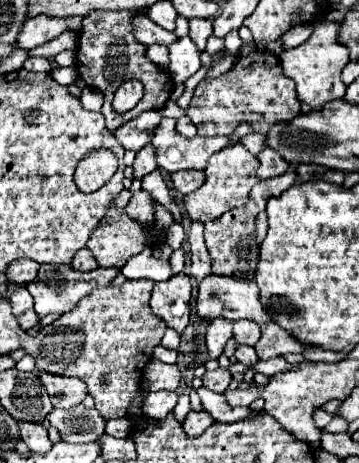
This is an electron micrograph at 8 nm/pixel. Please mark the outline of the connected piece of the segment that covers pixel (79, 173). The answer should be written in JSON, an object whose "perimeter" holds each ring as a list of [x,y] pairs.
{"perimeter":[[[93,149],[89,155],[79,161],[75,169],[75,183],[79,191],[91,193],[99,189],[107,179],[113,177],[117,171],[117,157],[113,155],[111,149]]]}

